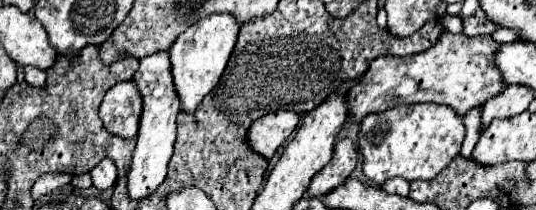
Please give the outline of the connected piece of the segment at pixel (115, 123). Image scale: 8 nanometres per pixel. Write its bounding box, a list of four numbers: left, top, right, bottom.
[100,81,142,139]

